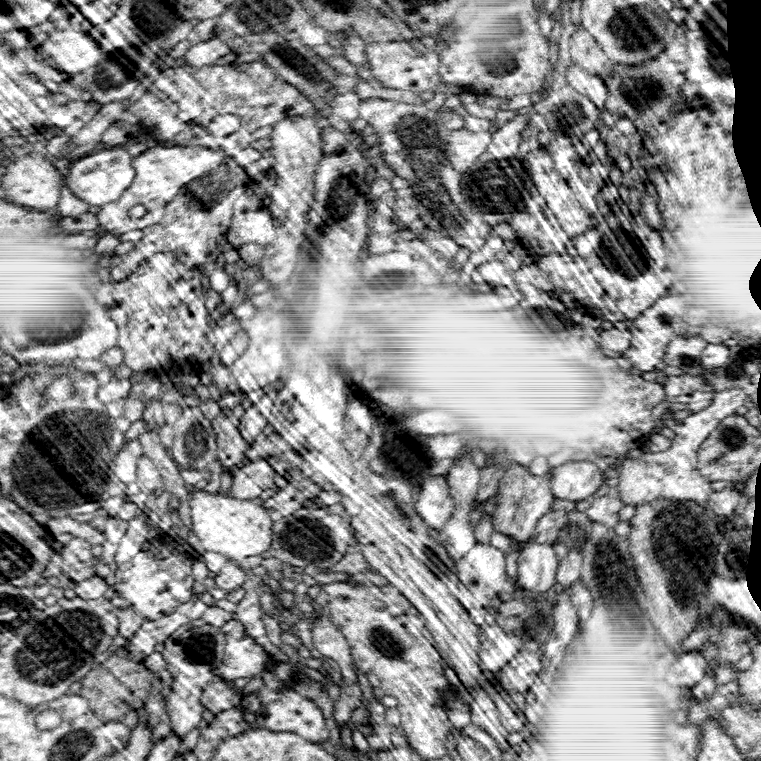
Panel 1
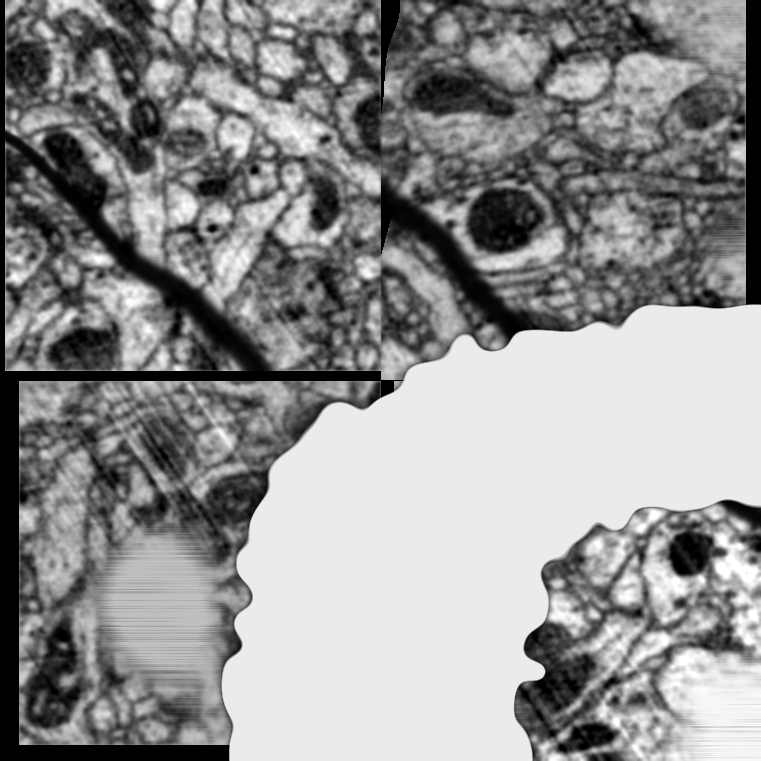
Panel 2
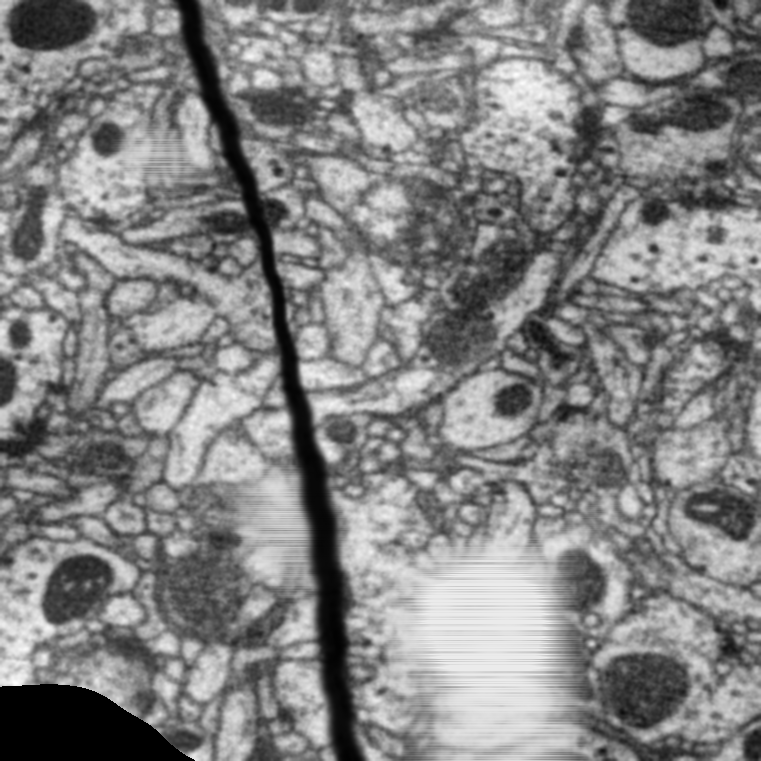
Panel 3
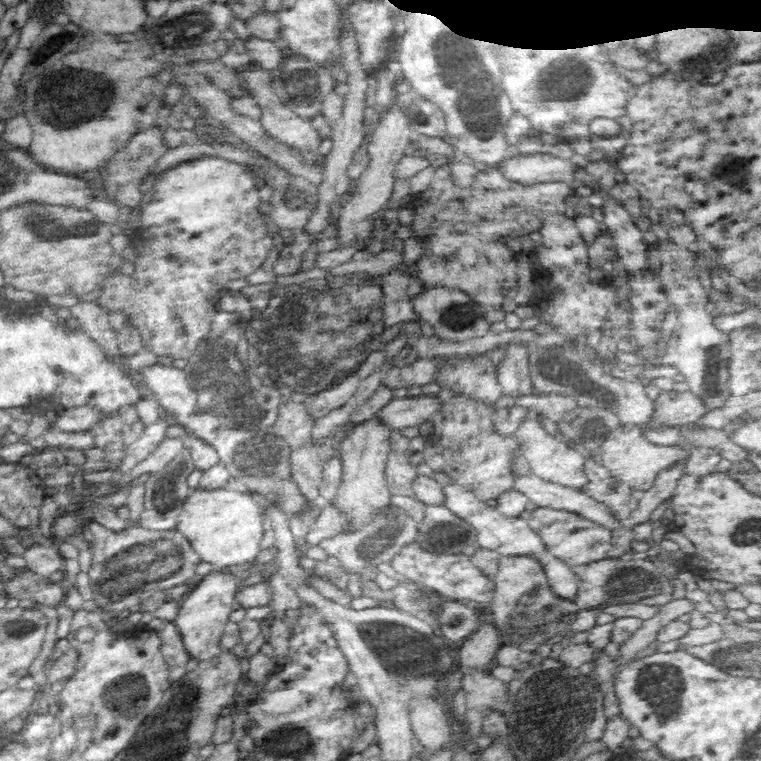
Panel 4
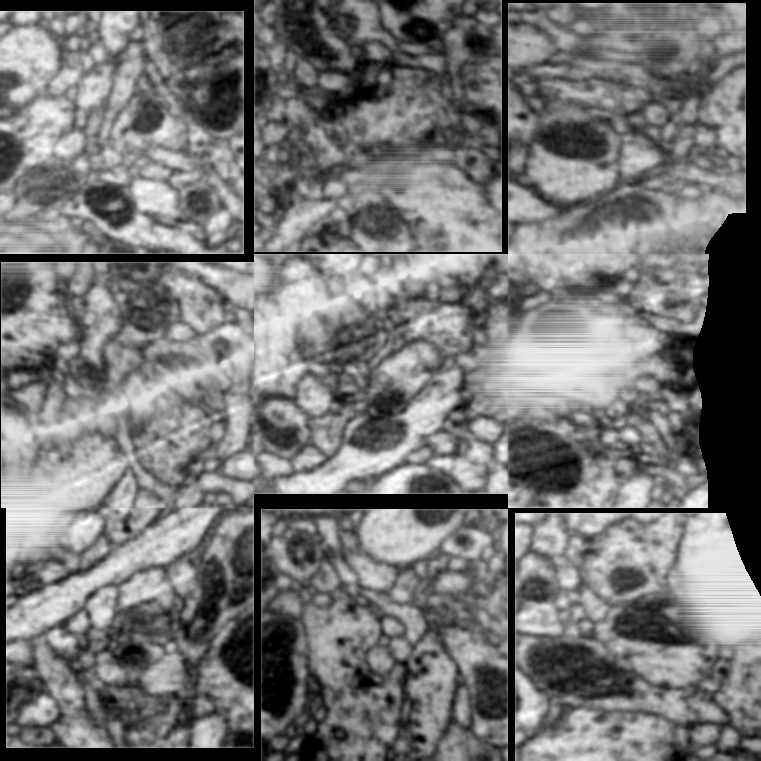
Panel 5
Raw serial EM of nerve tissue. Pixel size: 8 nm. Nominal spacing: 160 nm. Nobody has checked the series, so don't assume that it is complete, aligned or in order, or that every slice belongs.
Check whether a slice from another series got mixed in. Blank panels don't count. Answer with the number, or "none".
none

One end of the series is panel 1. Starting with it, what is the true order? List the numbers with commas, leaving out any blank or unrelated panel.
1, 2, 5, 3, 4

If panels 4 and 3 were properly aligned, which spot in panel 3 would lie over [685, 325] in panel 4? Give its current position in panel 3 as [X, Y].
[70, 172]

